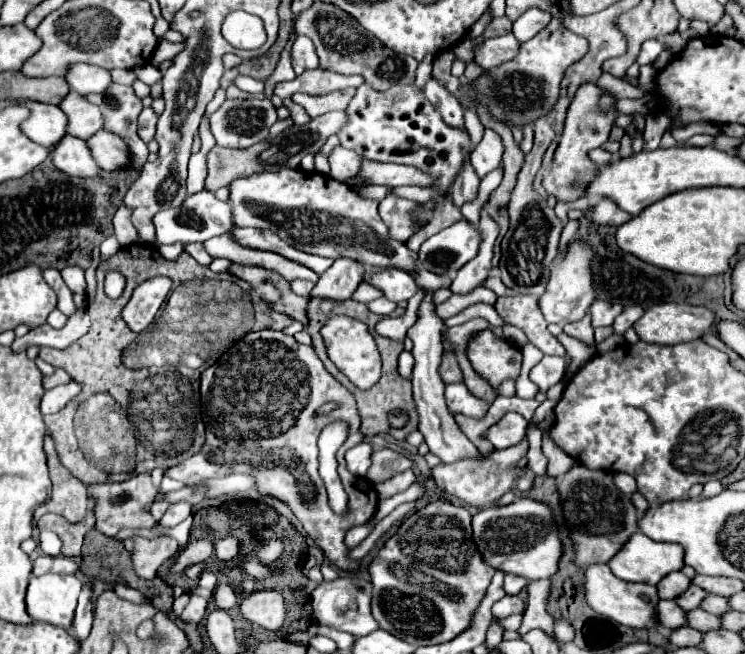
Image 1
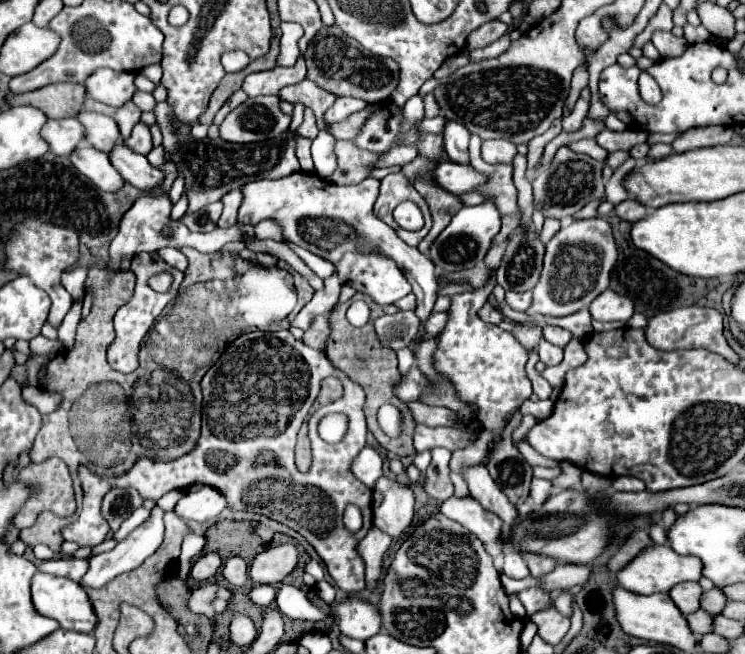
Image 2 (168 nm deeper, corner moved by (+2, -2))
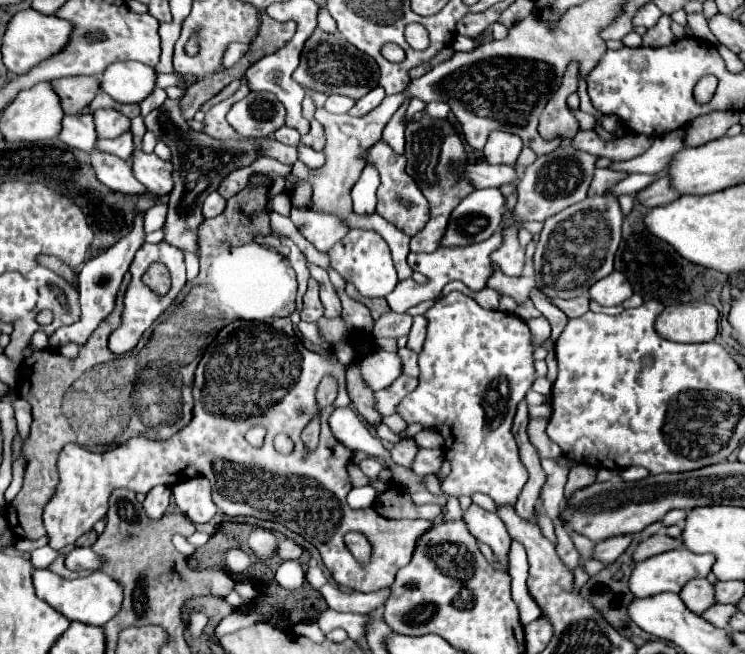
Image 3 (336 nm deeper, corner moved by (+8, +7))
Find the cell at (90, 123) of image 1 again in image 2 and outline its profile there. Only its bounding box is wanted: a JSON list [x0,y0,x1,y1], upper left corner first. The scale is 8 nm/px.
[77,110,121,152]

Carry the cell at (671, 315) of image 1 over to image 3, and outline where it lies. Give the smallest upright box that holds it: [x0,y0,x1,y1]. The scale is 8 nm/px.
[655,301,719,343]

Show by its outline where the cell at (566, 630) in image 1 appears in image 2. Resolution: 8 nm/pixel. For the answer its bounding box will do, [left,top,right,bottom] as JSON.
[555,590,573,618]

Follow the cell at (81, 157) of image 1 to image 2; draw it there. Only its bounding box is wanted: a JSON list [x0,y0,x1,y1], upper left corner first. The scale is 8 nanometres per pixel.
[69,146,123,192]

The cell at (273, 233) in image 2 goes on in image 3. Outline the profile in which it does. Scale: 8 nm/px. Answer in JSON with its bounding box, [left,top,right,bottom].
[266,175,285,213]

